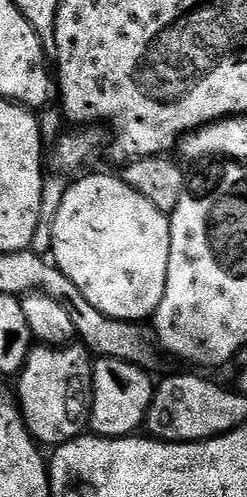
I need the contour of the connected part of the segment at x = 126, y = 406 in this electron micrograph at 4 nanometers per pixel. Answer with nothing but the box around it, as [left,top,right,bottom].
[90,357,154,437]

